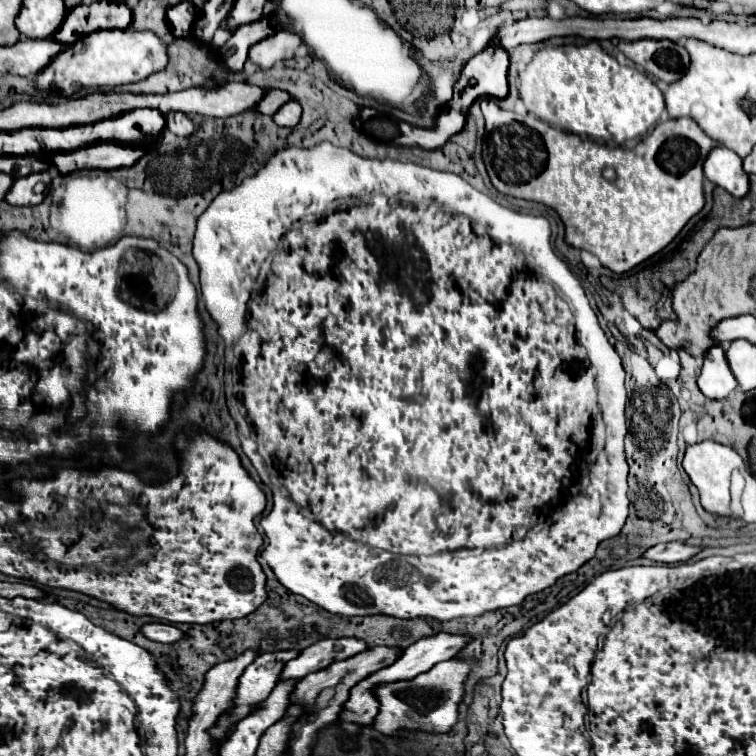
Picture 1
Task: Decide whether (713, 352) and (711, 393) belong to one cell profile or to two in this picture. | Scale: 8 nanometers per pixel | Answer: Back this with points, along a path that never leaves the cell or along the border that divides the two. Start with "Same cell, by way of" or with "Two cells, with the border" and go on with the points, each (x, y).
Same cell, by way of (718, 362)

